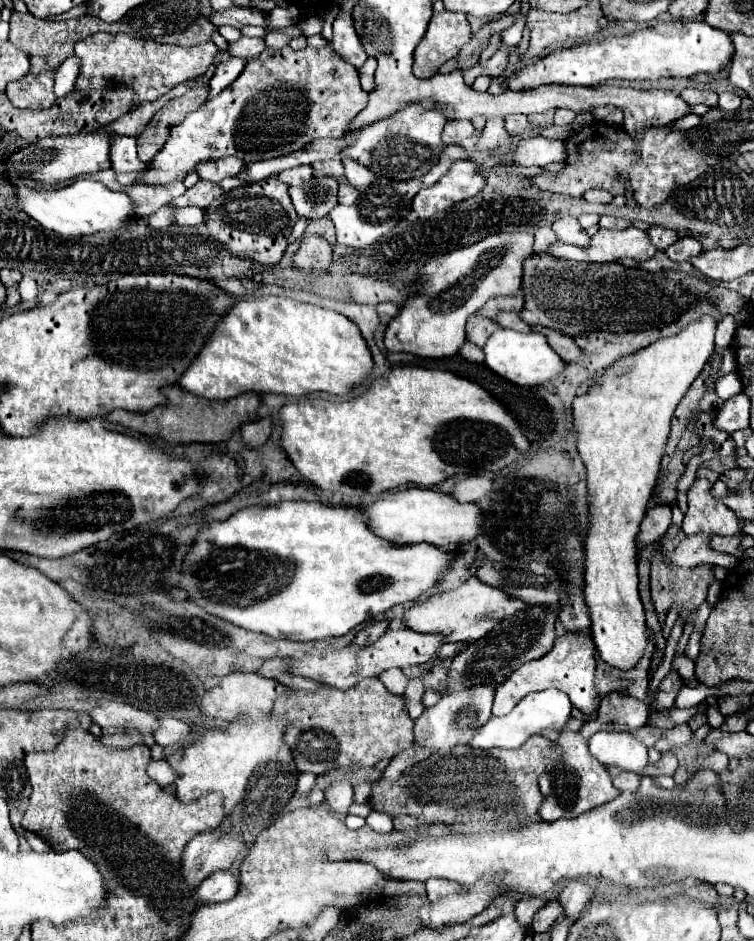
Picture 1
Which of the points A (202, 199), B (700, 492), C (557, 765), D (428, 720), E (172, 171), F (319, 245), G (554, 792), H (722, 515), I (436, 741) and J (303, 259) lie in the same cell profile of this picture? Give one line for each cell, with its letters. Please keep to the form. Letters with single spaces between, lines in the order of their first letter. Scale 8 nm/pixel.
A
B H
C G
D I
E
F J

